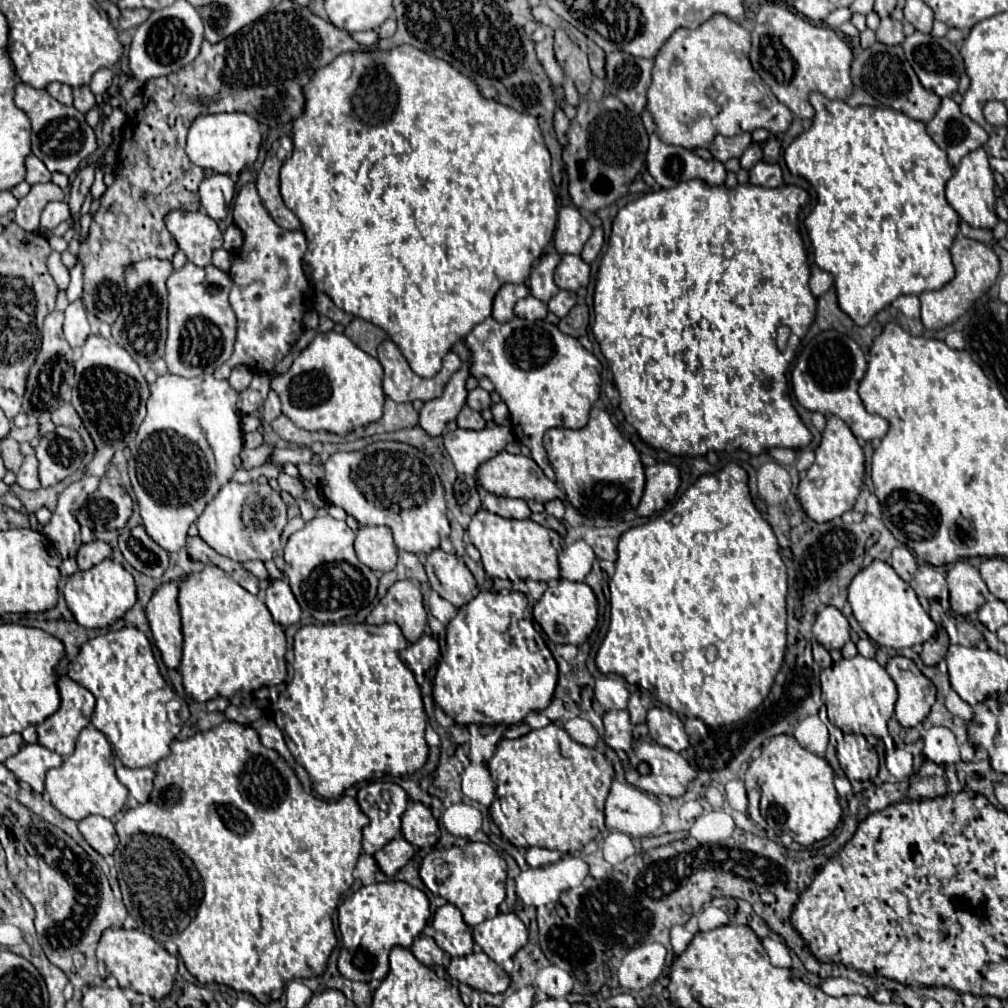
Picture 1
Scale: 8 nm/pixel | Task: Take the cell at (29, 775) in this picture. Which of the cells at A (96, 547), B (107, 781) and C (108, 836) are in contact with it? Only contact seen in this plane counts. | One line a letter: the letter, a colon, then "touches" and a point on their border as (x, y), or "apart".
A: apart
B: touches (50, 769)
C: apart

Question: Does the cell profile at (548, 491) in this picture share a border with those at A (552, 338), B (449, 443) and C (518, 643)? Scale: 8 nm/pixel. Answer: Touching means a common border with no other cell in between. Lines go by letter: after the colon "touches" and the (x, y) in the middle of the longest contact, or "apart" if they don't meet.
A: touches (535, 461)
B: touches (487, 461)
C: apart

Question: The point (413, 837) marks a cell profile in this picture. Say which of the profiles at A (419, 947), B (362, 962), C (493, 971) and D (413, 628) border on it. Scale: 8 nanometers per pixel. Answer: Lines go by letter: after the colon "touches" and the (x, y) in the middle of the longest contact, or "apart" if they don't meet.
A: apart
B: apart
C: apart
D: apart

